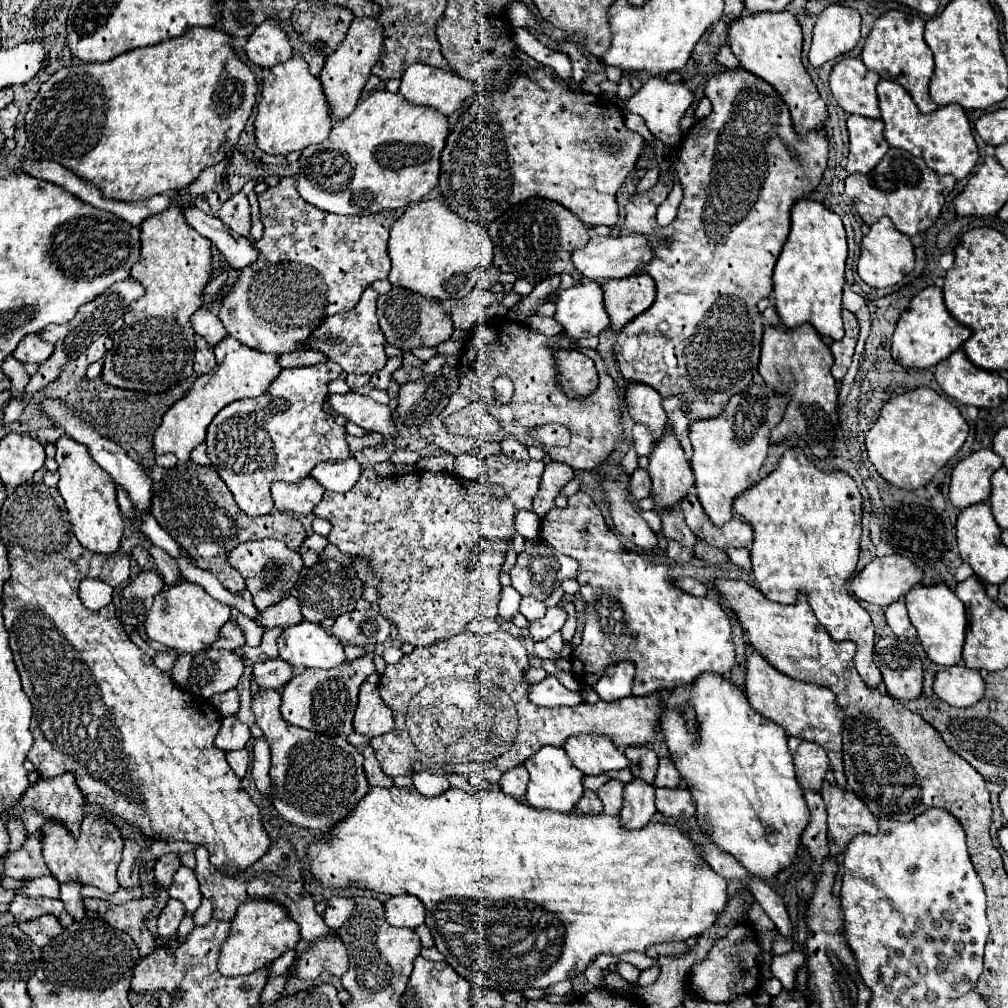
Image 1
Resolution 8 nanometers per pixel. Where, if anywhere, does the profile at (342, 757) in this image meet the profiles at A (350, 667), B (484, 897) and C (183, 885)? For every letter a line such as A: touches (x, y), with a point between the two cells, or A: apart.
A: touches (301, 726)
B: touches (347, 815)
C: apart

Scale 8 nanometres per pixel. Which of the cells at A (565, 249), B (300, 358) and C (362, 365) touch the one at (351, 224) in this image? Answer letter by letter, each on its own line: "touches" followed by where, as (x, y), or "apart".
A: apart
B: touches (291, 351)
C: touches (335, 314)

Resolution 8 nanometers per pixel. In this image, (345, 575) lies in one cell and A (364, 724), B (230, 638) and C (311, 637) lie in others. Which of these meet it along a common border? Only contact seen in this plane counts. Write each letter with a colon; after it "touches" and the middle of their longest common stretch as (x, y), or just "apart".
A: apart
B: apart
C: touches (311, 621)

